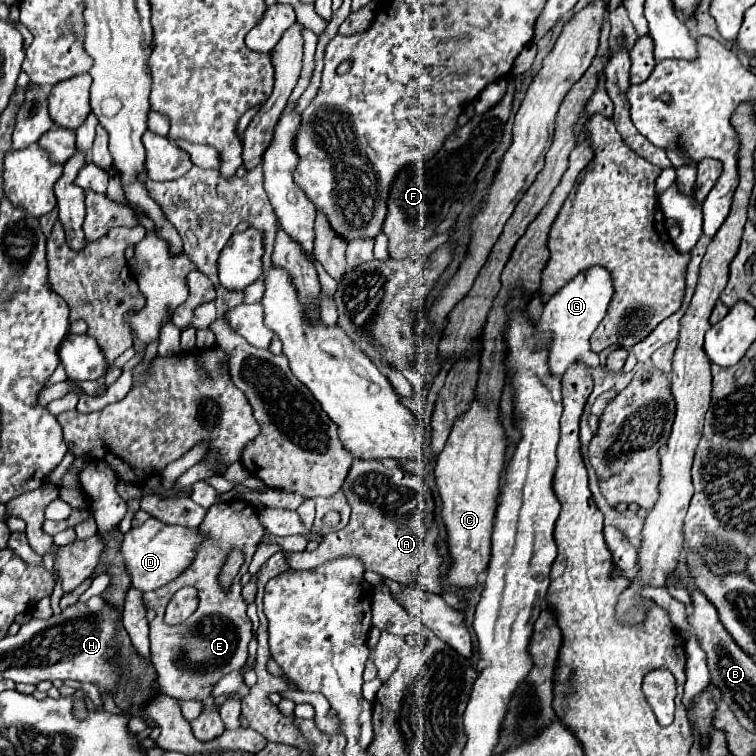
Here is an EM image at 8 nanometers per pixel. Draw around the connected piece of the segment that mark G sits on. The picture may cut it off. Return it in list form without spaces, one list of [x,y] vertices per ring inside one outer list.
[[[592,266],[584,272],[578,272],[554,296],[548,298],[548,302],[544,304],[544,312],[538,320],[538,328],[546,328],[554,332],[554,344],[548,360],[550,370],[554,374],[562,376],[576,362],[584,362],[588,366],[596,366],[600,362],[598,354],[590,350],[588,338],[606,316],[612,296],[614,296],[614,280],[610,272],[604,266]]]

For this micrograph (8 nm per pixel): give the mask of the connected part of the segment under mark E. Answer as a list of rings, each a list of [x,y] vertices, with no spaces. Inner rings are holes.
[[[222,502],[208,508],[202,524],[198,526],[204,540],[198,546],[196,558],[192,564],[172,582],[164,584],[162,588],[156,588],[152,592],[144,592],[142,600],[148,612],[154,612],[154,620],[150,622],[150,652],[152,662],[158,672],[158,684],[162,692],[168,696],[176,696],[178,700],[200,700],[204,702],[204,712],[198,716],[198,720],[192,720],[192,732],[198,740],[214,740],[218,738],[226,728],[214,710],[214,698],[210,696],[214,684],[228,672],[238,670],[248,660],[248,642],[252,640],[252,622],[246,614],[246,602],[240,594],[240,578],[234,578],[228,592],[220,586],[220,572],[226,564],[226,558],[232,550],[242,550],[244,564],[240,568],[240,574],[248,570],[248,564],[252,560],[252,554],[256,552],[256,546],[262,542],[262,536],[266,534],[266,528],[258,520],[258,510],[244,502]],[[184,586],[194,586],[200,596],[198,610],[186,620],[186,624],[180,624],[178,628],[170,628],[164,624],[164,610],[170,602],[170,598]]]

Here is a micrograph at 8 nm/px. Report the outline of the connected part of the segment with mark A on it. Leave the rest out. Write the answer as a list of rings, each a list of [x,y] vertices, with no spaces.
[[[354,458],[348,476],[342,482],[342,492],[352,508],[350,522],[344,530],[332,532],[314,552],[288,552],[292,568],[316,568],[340,556],[356,556],[366,570],[374,570],[394,582],[418,582],[426,592],[442,592],[440,558],[436,554],[438,526],[434,522],[434,500],[422,478],[416,478],[400,468],[386,468],[380,460]]]

